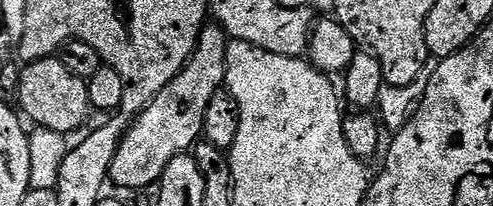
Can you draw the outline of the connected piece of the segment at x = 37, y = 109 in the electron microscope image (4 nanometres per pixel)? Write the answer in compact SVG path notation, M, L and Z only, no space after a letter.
M52 57L28 63L22 68L17 84L17 100L23 106L22 114L32 119L35 127L72 133L84 126L91 102L87 96L87 84L77 78L64 65L62 58Z

